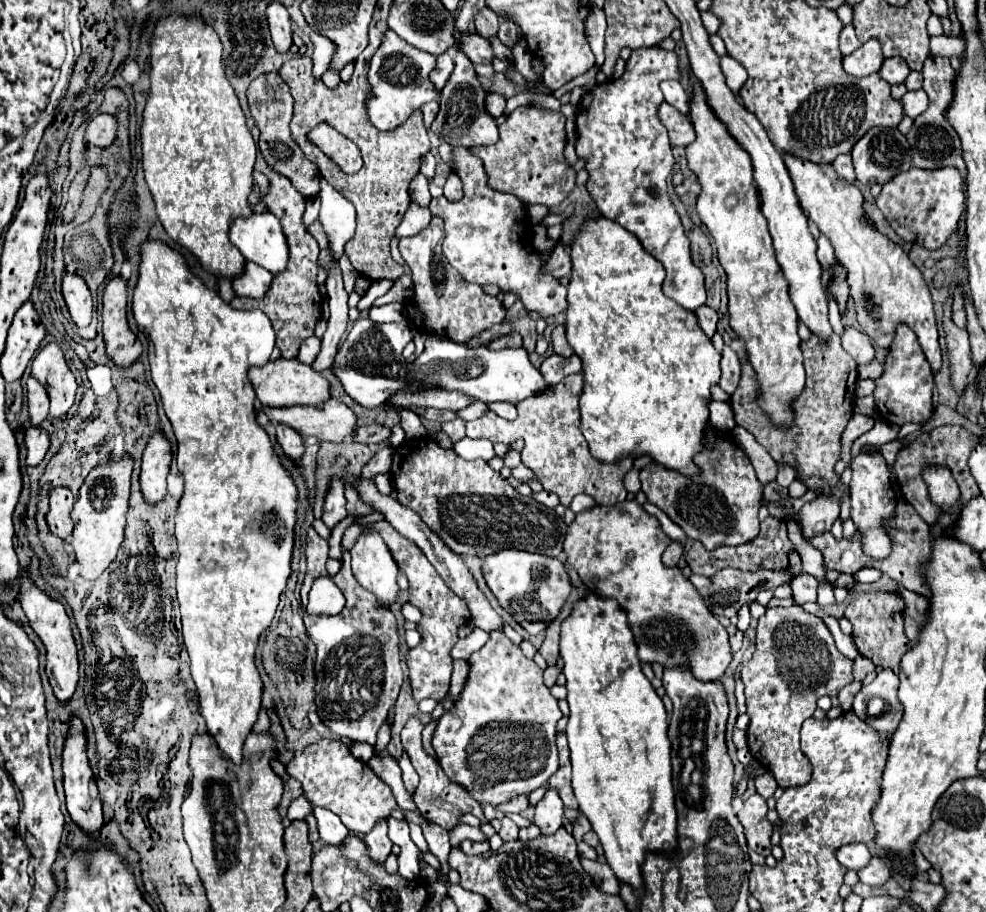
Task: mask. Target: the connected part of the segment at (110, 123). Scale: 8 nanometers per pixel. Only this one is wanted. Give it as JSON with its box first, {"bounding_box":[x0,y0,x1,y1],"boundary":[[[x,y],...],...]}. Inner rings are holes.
{"bounding_box":[85,113,117,147],"boundary":[[[107,113],[95,115],[87,123],[85,141],[87,141],[87,145],[109,147],[115,141],[115,131],[117,131],[117,119],[113,115],[107,115]]]}

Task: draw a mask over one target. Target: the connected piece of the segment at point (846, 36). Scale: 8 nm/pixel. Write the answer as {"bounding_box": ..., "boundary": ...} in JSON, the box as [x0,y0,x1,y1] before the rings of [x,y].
{"bounding_box":[839,25,861,55],"boundary":[[[845,25],[845,29],[841,31],[841,39],[839,39],[839,49],[843,55],[849,55],[853,53],[855,49],[861,47],[861,41],[857,39],[855,31],[853,31],[853,25]]]}

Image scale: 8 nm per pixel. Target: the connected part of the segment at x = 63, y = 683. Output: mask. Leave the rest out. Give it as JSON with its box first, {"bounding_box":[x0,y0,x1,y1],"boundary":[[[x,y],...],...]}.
{"bounding_box":[19,575,79,703],"boundary":[[[21,575],[19,577],[19,587],[21,587],[21,605],[25,615],[29,617],[29,623],[33,627],[33,631],[37,633],[37,637],[43,641],[45,645],[45,659],[47,659],[47,675],[49,675],[49,683],[53,687],[53,693],[57,697],[59,703],[67,703],[75,689],[77,689],[77,681],[79,681],[79,659],[77,659],[77,647],[73,641],[73,631],[71,631],[71,619],[65,613],[65,607],[51,599],[49,595],[45,595],[33,581],[29,575]]]}

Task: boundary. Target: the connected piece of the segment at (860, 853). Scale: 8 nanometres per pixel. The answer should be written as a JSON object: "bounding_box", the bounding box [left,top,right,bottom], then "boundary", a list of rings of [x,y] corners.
{"bounding_box":[837,843,871,871],"boundary":[[[851,843],[837,851],[837,861],[847,869],[859,871],[861,867],[865,867],[869,863],[869,859],[871,859],[871,851],[863,843]]]}

